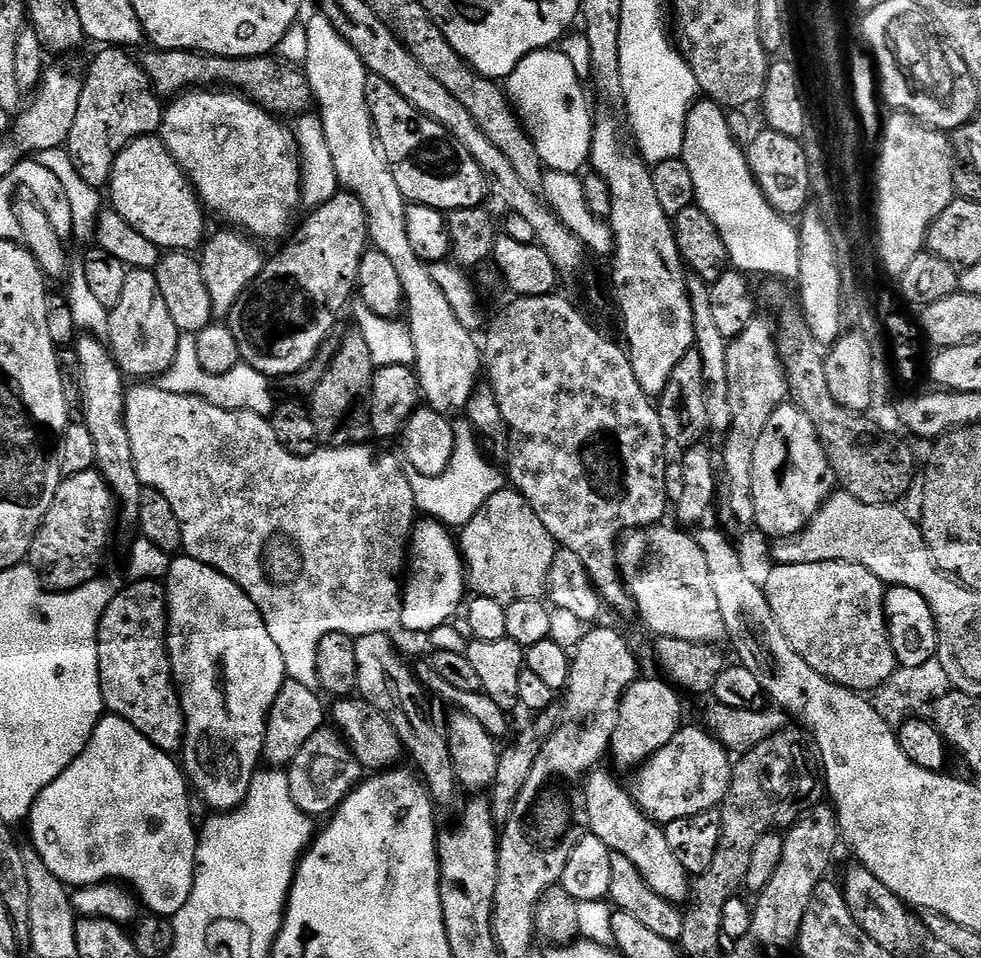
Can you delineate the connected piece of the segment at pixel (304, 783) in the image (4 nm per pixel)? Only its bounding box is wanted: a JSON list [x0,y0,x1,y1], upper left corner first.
[286,730,366,818]

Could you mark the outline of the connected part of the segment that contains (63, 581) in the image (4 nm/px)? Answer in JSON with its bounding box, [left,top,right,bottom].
[27,467,118,592]

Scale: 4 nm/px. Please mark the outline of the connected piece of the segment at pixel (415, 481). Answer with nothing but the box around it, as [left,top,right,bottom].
[408,419,506,530]

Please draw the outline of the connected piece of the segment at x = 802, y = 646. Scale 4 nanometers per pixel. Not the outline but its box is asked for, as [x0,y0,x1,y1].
[762,560,898,694]

